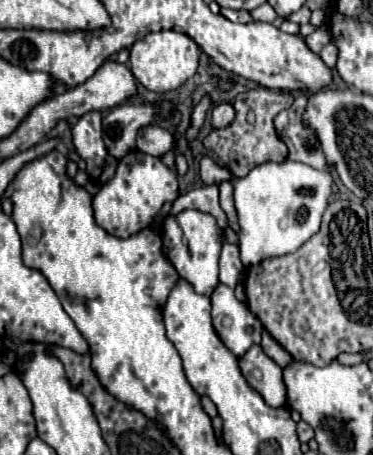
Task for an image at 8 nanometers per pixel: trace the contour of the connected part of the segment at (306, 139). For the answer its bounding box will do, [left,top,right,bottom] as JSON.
[275,95,329,171]

